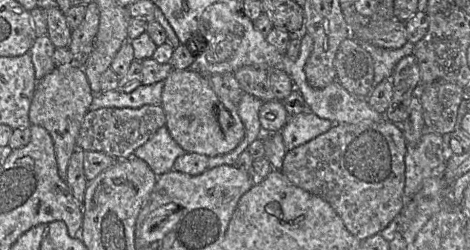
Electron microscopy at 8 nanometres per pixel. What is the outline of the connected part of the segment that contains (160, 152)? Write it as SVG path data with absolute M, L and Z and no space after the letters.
M165 125L134 151L134 155L144 160L157 177L173 170L176 159L185 153Z

